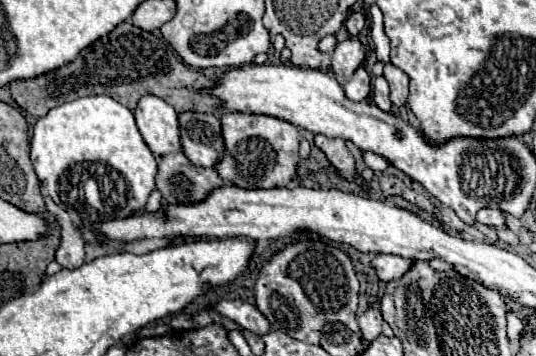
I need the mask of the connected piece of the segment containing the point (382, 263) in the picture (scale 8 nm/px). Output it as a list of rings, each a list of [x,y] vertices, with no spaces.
[[[379,253],[371,259],[369,263],[375,271],[375,275],[381,279],[381,281],[391,281],[391,279],[399,279],[403,277],[409,267],[411,267],[411,261],[409,259],[403,259],[403,257],[397,257],[397,255],[385,255],[385,253]]]

